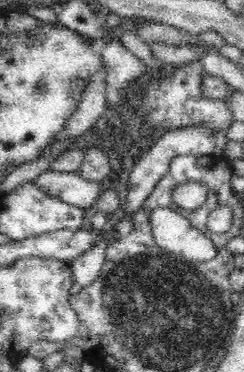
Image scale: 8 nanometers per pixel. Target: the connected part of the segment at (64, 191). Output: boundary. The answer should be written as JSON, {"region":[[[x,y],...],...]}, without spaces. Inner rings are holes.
{"region":[[[50,170],[35,180],[36,184],[52,196],[56,196],[70,205],[86,209],[98,199],[103,182],[84,178],[80,172],[58,172]]]}

